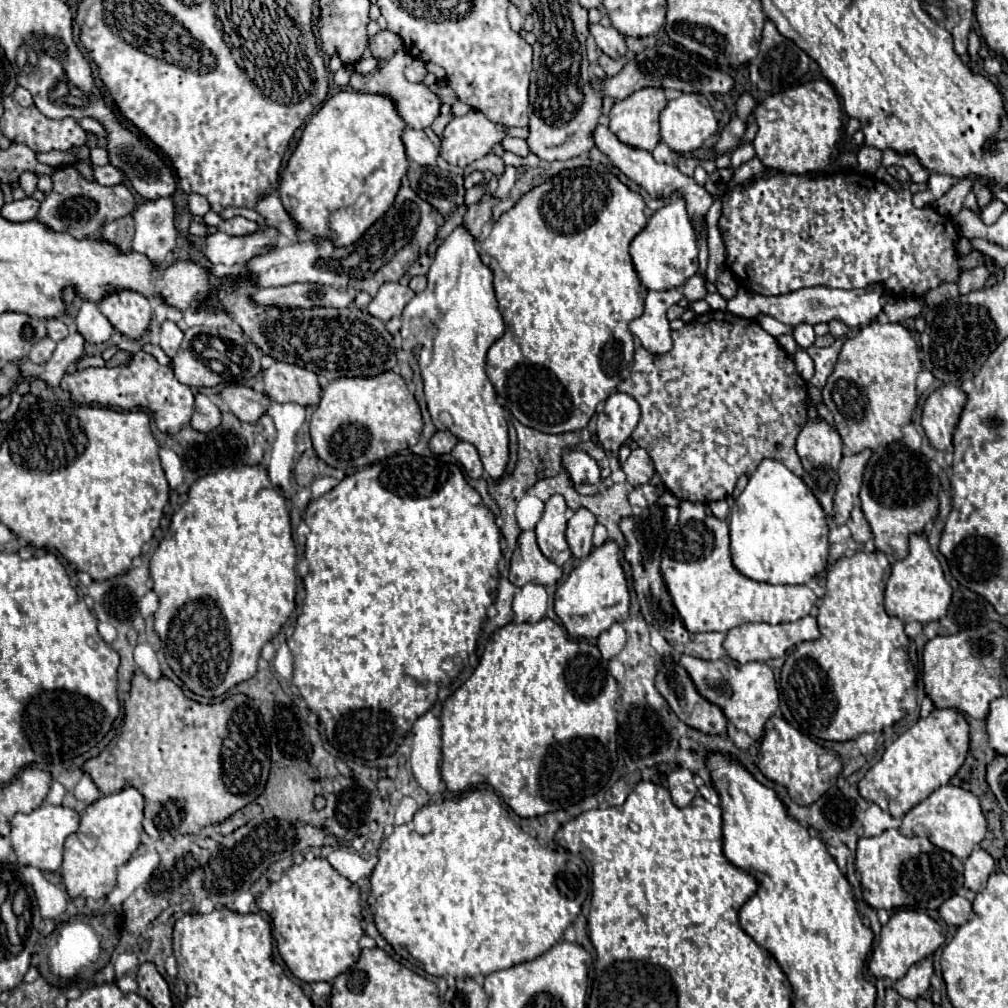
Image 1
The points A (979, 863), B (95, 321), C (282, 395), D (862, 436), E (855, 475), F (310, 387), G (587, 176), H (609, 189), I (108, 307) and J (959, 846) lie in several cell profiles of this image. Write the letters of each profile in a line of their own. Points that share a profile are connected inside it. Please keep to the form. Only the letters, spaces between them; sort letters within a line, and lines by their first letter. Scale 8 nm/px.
A
B
C F
D
E
G H
I
J

